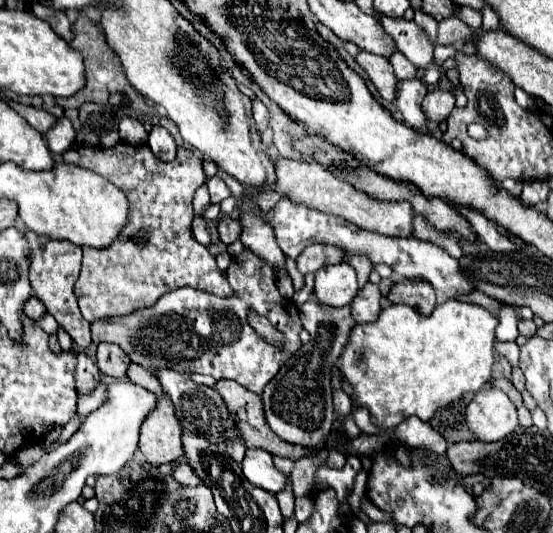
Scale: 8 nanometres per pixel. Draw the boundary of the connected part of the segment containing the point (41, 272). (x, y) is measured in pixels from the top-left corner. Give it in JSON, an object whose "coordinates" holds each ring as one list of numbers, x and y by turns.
{"coordinates":[[32,231,24,233,30,249,32,249,32,263,30,263,30,283,34,295,44,303,46,311,58,321,58,325,74,339,74,343,82,349,86,349,90,339,90,323,80,315,76,297,74,297,74,283,80,273,80,261,82,261,82,249,68,241,52,241,46,237,40,237]]}

